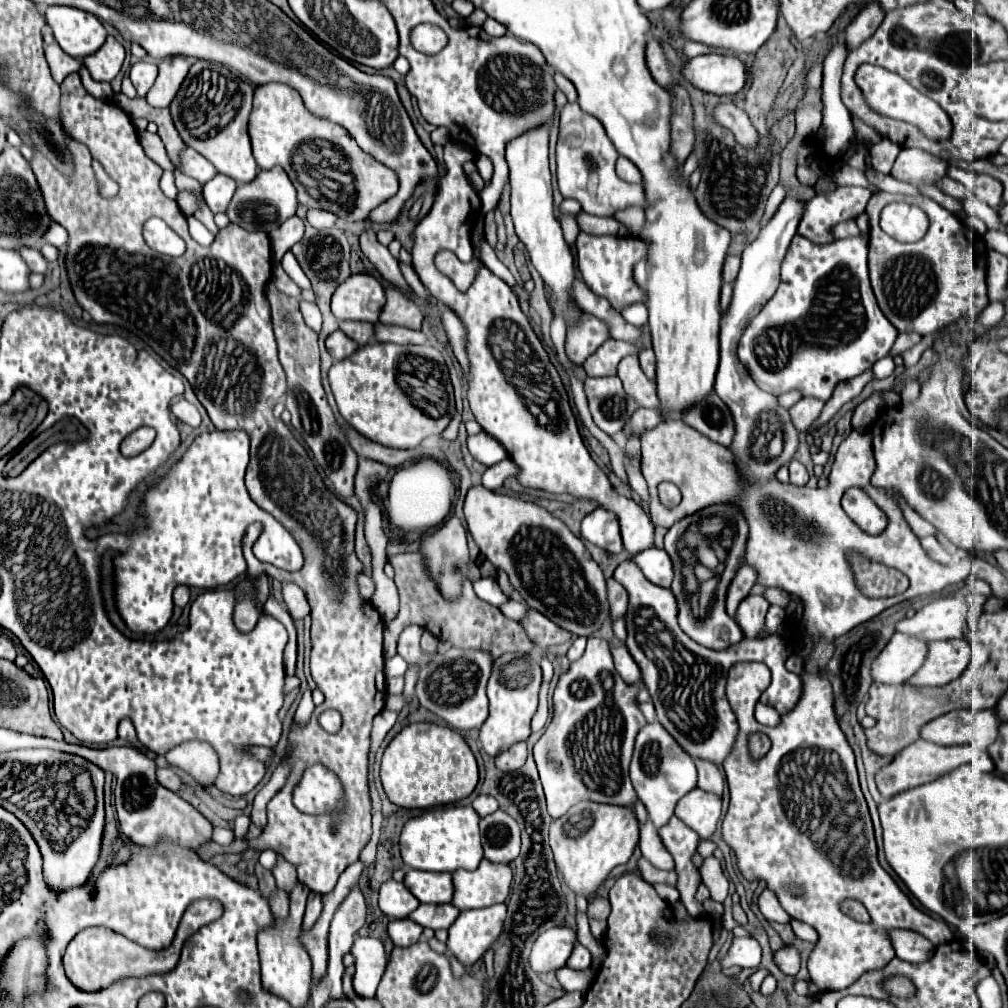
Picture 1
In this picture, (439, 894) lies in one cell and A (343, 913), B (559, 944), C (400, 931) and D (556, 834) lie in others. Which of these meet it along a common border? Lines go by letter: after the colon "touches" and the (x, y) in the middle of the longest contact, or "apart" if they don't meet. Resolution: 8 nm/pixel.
A: apart
B: apart
C: apart
D: apart

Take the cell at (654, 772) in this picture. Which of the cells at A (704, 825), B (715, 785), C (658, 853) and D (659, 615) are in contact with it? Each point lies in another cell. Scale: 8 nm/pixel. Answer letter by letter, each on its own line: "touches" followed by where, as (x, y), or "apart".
A: touches (680, 798)
B: touches (696, 771)
C: touches (652, 824)
D: touches (675, 739)

